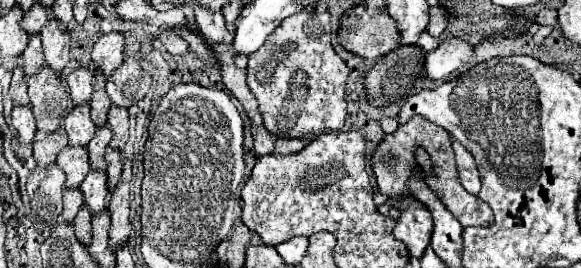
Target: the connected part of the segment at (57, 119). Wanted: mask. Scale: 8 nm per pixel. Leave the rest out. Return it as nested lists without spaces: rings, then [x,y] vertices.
[[[42,65],[36,75],[28,77],[28,95],[36,117],[36,127],[40,131],[50,133],[62,127],[68,107],[68,93],[56,71],[52,71],[48,65]]]

